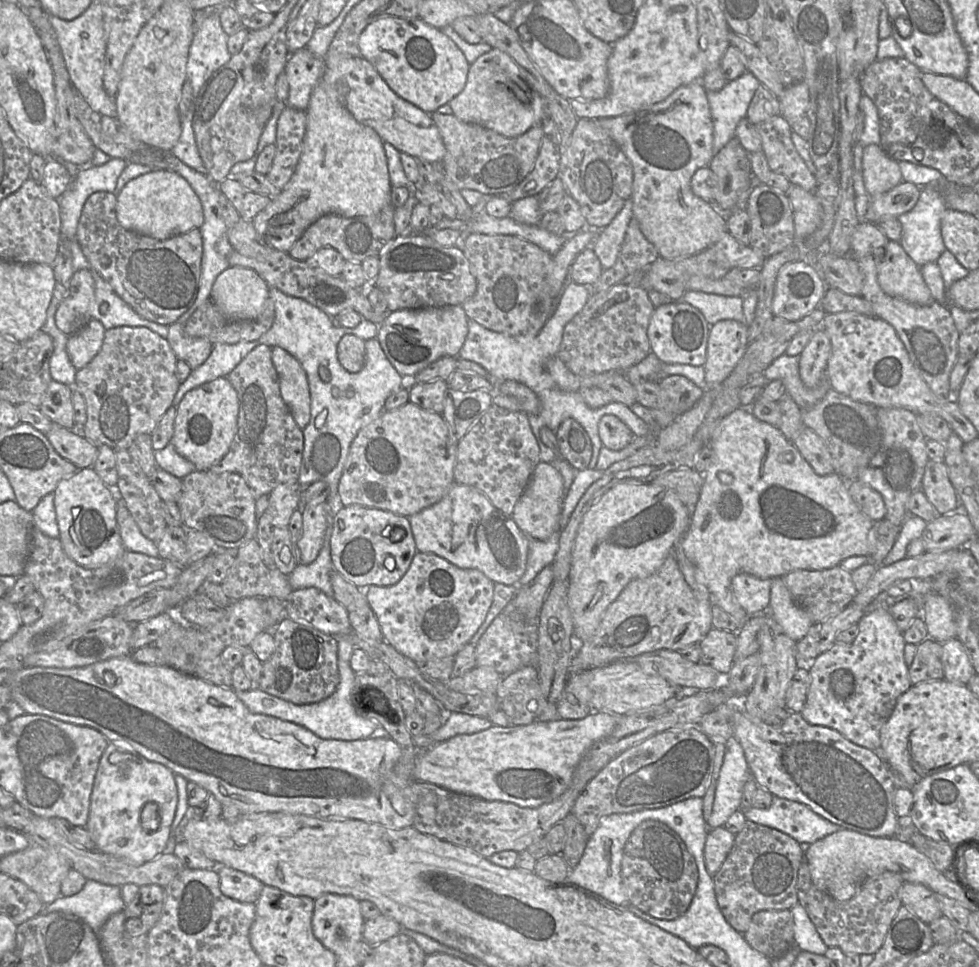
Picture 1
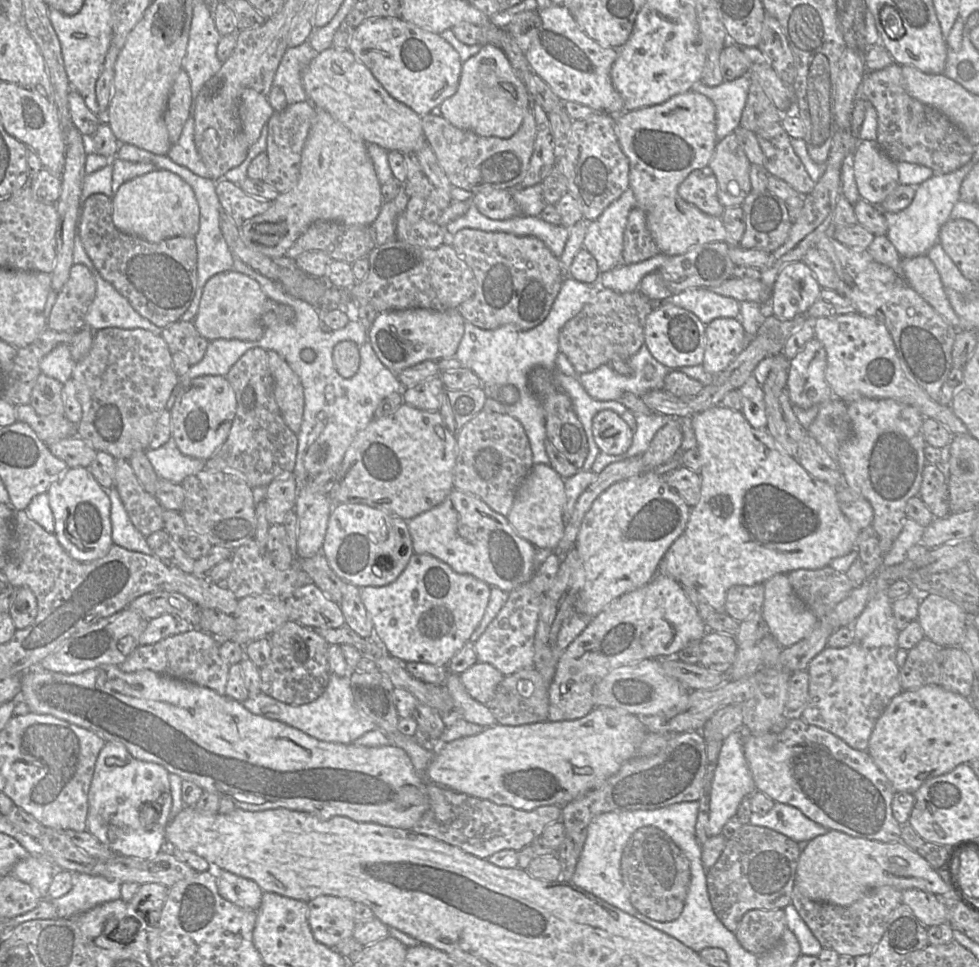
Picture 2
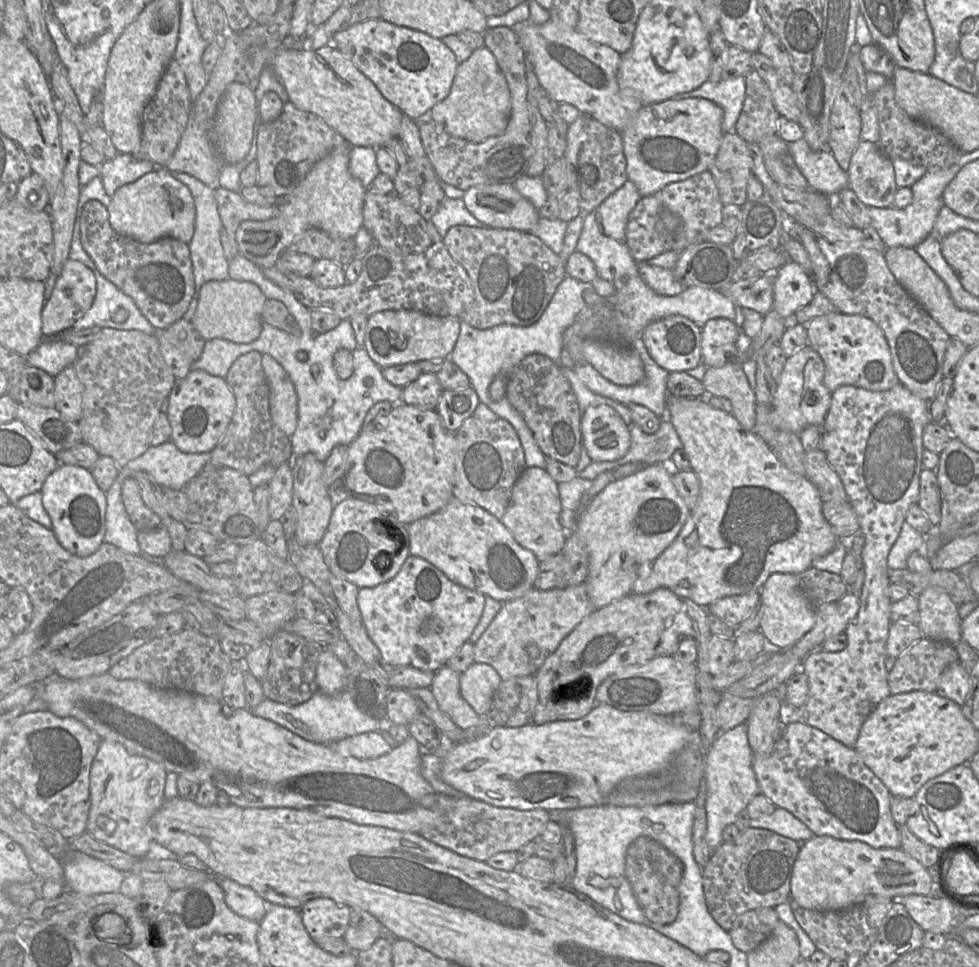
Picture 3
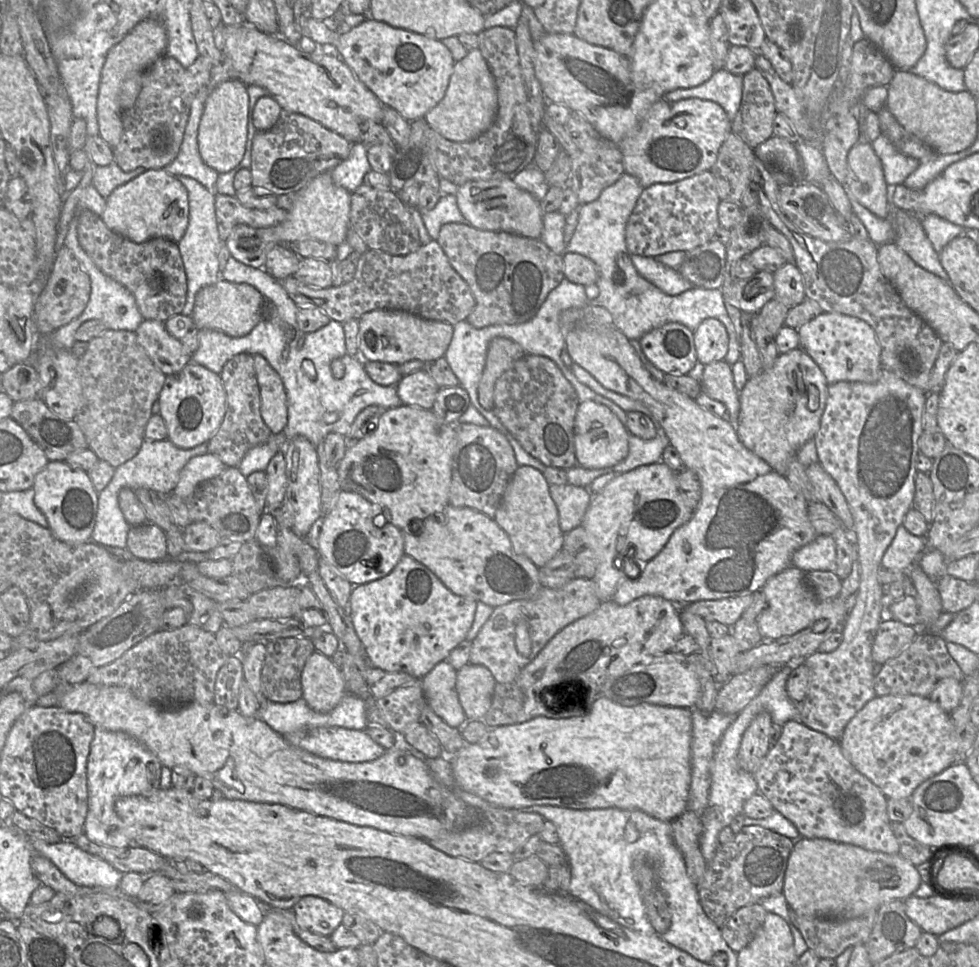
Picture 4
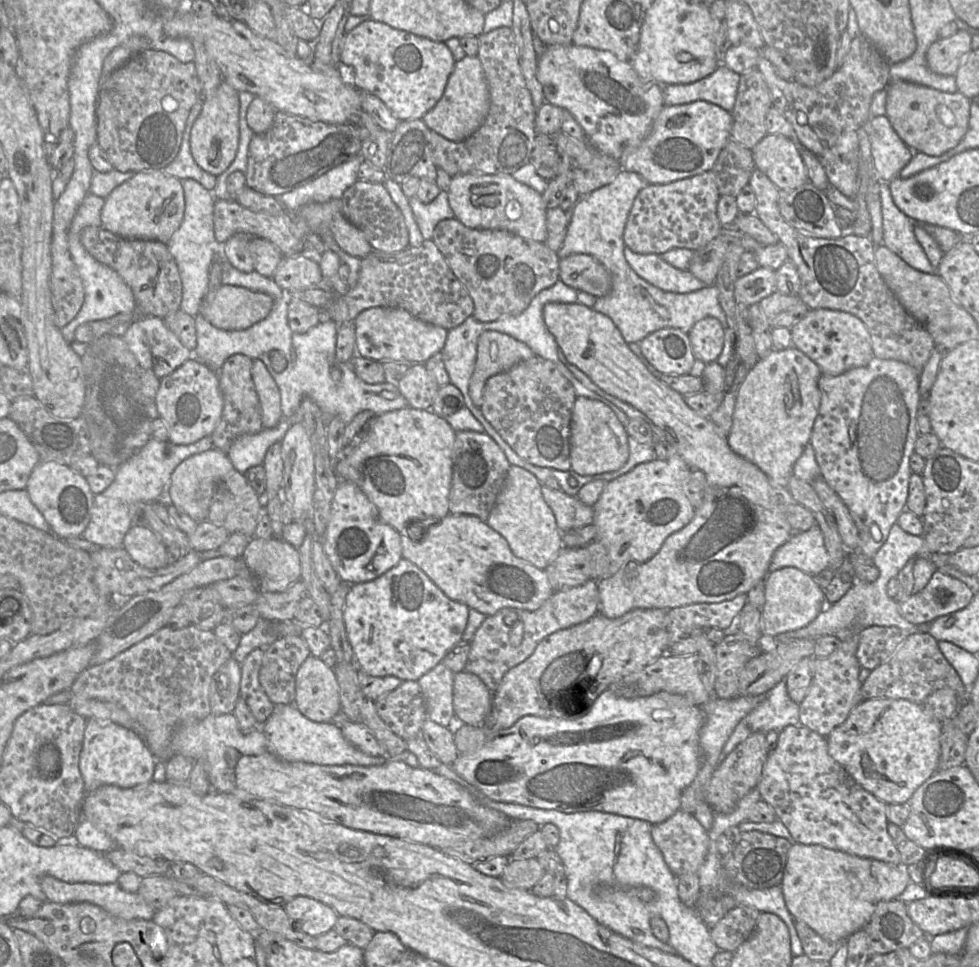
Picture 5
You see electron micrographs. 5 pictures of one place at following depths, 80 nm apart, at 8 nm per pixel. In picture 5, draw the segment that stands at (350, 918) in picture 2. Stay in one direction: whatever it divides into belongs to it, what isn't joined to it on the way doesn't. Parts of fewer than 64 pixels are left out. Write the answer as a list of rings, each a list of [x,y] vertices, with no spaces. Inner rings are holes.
[[[296,896],[283,908],[296,930],[313,937],[332,930],[339,918],[333,908],[307,896]]]

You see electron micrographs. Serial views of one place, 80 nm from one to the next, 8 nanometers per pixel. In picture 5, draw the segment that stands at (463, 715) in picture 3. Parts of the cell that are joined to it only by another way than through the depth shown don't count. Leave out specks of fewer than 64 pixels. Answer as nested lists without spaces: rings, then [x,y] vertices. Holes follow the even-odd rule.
[[[441,662],[418,680],[425,699],[427,718],[450,729],[455,727],[453,709],[454,675]]]

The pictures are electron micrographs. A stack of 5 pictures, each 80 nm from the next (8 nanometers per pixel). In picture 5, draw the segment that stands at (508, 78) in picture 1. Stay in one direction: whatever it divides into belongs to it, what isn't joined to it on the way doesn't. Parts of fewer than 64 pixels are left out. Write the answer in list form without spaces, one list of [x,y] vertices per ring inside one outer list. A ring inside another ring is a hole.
[[[465,56],[455,62],[441,99],[423,117],[427,127],[453,141],[461,142],[471,136],[485,121],[490,107],[487,81],[477,56]]]

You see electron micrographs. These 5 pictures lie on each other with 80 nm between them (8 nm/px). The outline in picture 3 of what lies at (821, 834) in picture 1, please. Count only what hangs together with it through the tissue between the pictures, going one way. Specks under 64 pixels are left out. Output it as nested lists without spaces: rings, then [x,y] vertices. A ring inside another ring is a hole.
[[[776,807],[775,811],[760,819],[751,819],[749,826],[772,830],[775,833],[798,841],[808,841],[815,835],[789,811]]]

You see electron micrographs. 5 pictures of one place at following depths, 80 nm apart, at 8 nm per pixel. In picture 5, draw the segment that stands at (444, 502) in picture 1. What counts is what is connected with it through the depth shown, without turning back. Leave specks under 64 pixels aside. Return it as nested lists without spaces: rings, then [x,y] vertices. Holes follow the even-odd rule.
[[[449,513],[441,520],[419,522],[422,534],[418,539],[400,534],[402,558],[422,570],[449,599],[463,603],[486,616],[492,616],[503,608],[536,610],[553,594],[545,570],[516,557],[508,542],[479,518]]]

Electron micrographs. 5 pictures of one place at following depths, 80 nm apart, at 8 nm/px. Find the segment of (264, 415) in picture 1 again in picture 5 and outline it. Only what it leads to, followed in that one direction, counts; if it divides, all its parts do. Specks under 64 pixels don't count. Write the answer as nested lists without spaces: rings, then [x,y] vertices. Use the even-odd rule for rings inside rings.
[[[243,354],[228,357],[217,372],[223,394],[224,407],[221,418],[213,431],[213,448],[228,452],[236,439],[243,435],[256,434],[264,429],[261,407],[256,388],[252,379],[253,359]]]

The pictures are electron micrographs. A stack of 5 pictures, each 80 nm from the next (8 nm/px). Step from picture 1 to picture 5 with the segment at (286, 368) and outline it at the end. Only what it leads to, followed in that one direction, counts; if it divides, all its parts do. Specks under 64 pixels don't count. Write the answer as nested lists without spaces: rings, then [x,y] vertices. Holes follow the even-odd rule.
[[[260,359],[253,360],[252,379],[260,402],[264,428],[273,428],[283,419],[281,396],[275,380]]]

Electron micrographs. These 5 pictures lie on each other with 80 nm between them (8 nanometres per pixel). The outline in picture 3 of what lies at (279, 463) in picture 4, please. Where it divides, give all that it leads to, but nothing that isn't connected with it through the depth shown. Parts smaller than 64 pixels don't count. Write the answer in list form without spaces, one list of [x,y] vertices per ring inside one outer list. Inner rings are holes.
[[[290,463],[276,467],[269,482],[269,513],[271,520],[279,520],[293,502],[293,475]]]

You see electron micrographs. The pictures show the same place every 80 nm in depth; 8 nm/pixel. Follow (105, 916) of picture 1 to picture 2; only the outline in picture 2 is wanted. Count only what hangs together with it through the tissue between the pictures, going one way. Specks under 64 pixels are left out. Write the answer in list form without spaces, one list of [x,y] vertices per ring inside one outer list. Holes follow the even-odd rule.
[[[71,872],[72,888],[60,898],[41,899],[33,910],[16,916],[16,926],[29,920],[75,917],[95,906],[121,898],[120,883],[101,876]]]

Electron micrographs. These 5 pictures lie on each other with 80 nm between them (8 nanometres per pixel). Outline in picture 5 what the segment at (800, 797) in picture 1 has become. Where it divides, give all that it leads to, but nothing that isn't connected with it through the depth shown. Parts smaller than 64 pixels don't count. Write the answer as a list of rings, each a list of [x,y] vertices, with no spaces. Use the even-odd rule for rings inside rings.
[[[787,726],[780,731],[777,746],[766,760],[757,789],[789,830],[792,841],[804,845],[821,845],[862,858],[901,864],[901,856],[887,826],[887,804],[865,790],[828,752],[827,738],[801,726]]]

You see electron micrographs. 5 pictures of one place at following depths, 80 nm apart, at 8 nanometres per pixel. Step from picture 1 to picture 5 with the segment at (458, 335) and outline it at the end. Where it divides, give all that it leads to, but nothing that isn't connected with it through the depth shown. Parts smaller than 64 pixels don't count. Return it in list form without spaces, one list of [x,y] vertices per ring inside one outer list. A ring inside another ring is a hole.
[[[374,307],[353,321],[356,355],[382,362],[422,363],[442,351],[448,330],[426,323],[400,308]]]

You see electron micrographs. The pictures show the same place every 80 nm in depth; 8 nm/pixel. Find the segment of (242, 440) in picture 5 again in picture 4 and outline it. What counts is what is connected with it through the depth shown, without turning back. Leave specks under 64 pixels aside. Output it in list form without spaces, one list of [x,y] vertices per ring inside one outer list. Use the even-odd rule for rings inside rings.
[[[284,432],[273,434],[267,442],[250,449],[237,468],[246,478],[252,472],[265,471],[271,458],[279,450],[284,450],[288,441]]]

